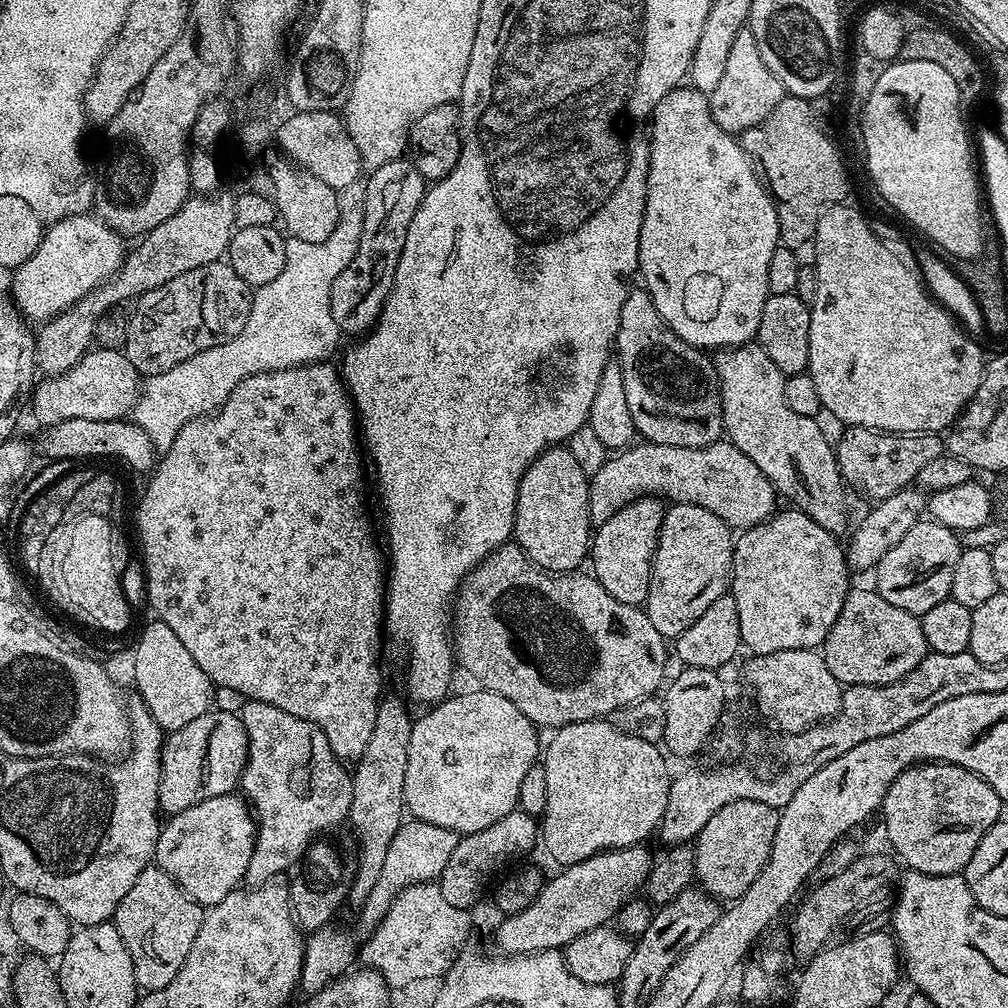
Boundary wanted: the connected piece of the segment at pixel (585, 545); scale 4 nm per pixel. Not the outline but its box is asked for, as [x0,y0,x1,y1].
[515,446,594,574]

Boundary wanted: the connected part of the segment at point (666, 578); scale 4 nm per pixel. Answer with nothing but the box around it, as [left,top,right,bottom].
[646,504,733,638]

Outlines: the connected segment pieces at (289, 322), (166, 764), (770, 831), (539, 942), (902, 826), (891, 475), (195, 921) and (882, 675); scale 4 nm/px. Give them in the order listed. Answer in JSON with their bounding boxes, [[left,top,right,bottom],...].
[[134,190,364,454],[160,711,248,814],[694,802,780,902],[496,843,654,956],[882,762,1002,876],[835,427,946,501],[114,866,204,992],[822,587,930,686]]

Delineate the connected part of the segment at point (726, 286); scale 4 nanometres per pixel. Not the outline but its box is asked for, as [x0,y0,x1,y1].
[639,86,780,350]

